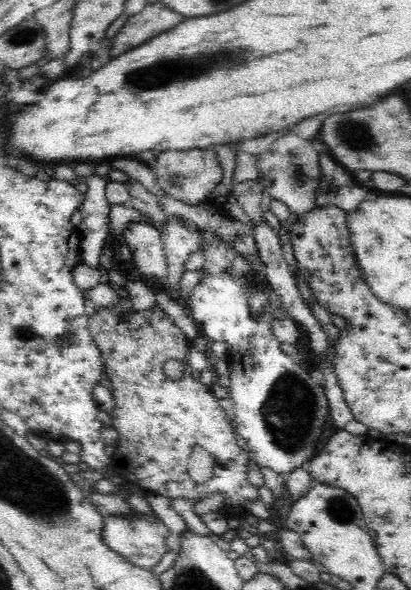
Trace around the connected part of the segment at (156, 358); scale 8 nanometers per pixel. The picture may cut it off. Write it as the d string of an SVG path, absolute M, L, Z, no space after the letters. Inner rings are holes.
M121 298L111 307L98 308L89 318L89 329L95 344L101 350L105 374L112 383L111 391L115 405L109 414L113 426L119 432L119 439L115 443L113 453L110 454L115 473L125 482L137 483L139 487L147 489L148 493L164 495L169 500L182 497L199 503L211 493L221 493L227 499L222 508L238 511L235 516L225 515L230 524L234 524L240 516L247 513L245 505L249 501L260 499L259 488L247 480L247 472L252 464L251 457L240 442L230 418L219 406L219 398L213 394L211 387L201 383L188 365L188 338L183 331L159 307L155 307L153 311L133 310L129 298ZM169 359L179 359L186 364L187 371L180 380L168 378L163 371L163 363ZM197 445L215 457L213 475L205 483L197 483L188 472L189 457Z

